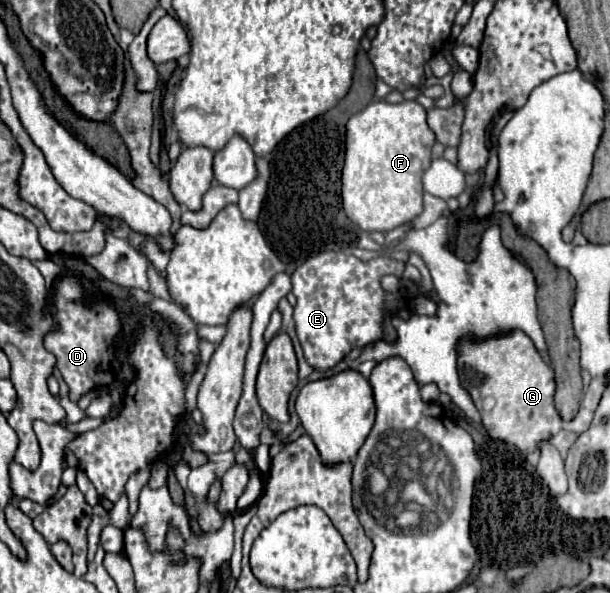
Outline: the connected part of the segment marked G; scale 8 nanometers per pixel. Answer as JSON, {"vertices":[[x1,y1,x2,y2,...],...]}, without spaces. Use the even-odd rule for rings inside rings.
{"vertices":[[515,330,515,334,505,334,499,338,489,338,487,342,463,340,459,346,459,376,463,386,473,396,477,410,481,412,481,422,487,434,495,440,503,440,507,444,517,446,521,452,535,452,543,440,555,436,565,424,553,406,553,370,541,360,533,342,521,330]]}

